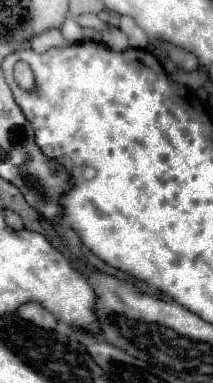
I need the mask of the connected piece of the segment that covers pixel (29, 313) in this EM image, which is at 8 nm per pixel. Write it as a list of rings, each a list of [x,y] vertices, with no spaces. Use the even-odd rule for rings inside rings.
[[[33,302],[23,304],[17,312],[23,320],[29,320],[37,328],[53,328],[55,330],[55,326],[57,326],[57,320],[53,318],[53,314],[47,312],[45,308],[41,308],[39,304],[33,304]]]

